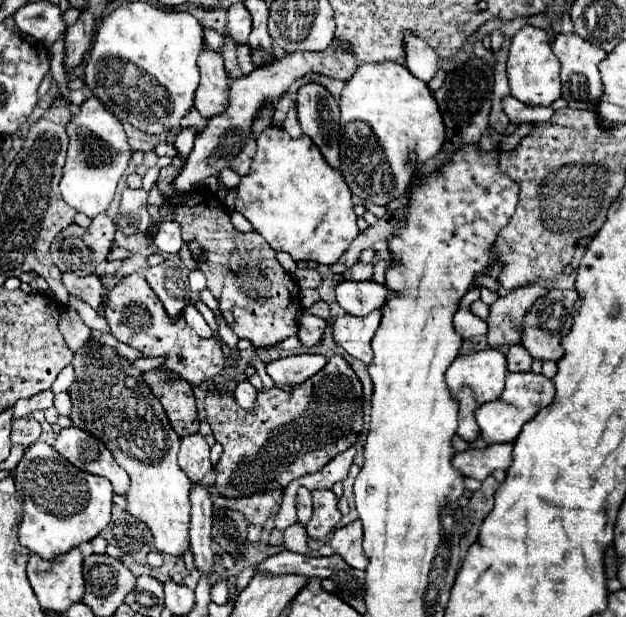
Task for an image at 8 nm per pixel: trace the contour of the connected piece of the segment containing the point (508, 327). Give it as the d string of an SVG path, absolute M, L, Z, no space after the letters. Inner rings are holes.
M528 284L516 290L510 290L506 296L500 296L492 306L490 306L490 316L488 316L488 344L492 348L500 346L500 336L504 334L522 334L522 320L526 312L530 312L532 304L540 298L546 296L548 288Z

